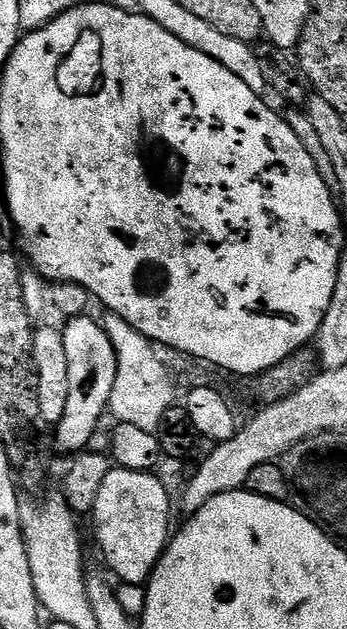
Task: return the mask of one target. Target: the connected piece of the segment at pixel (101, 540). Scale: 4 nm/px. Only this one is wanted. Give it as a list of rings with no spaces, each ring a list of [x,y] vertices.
[[[115,466],[101,482],[101,494],[97,494],[93,513],[95,540],[116,578],[127,584],[146,585],[169,543],[171,496],[155,475],[154,471],[134,472]]]

